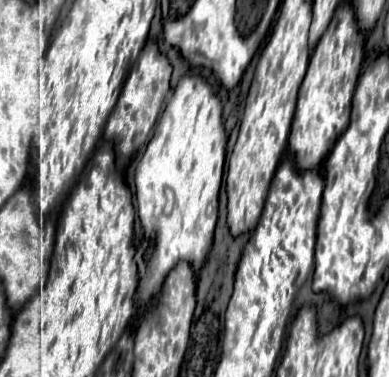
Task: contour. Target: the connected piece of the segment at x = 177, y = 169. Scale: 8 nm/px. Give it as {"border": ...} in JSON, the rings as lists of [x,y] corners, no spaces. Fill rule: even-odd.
{"border":[[[183,77],[155,123],[153,137],[135,169],[137,215],[145,229],[146,241],[154,241],[153,253],[146,261],[146,273],[140,278],[137,289],[145,303],[159,293],[163,277],[179,261],[189,261],[195,271],[203,265],[217,223],[217,197],[225,143],[227,133],[223,127],[219,97],[201,77]],[[163,193],[173,195],[167,199],[167,205],[163,205]]]}

